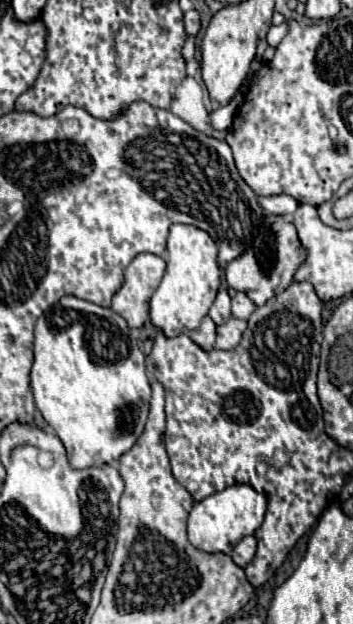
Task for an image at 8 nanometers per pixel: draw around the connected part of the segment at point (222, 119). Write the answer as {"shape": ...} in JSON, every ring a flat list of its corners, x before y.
{"shape":[[240,90,234,98,232,98,232,102,228,104,228,106,220,106,218,110,214,110,212,114,210,114,210,122,212,122,212,126,216,128,216,130,228,130,230,128,230,124,232,124,232,118,234,118,234,114,236,114,236,110,238,110,238,106,240,106,240,102,244,100,244,90]]}

